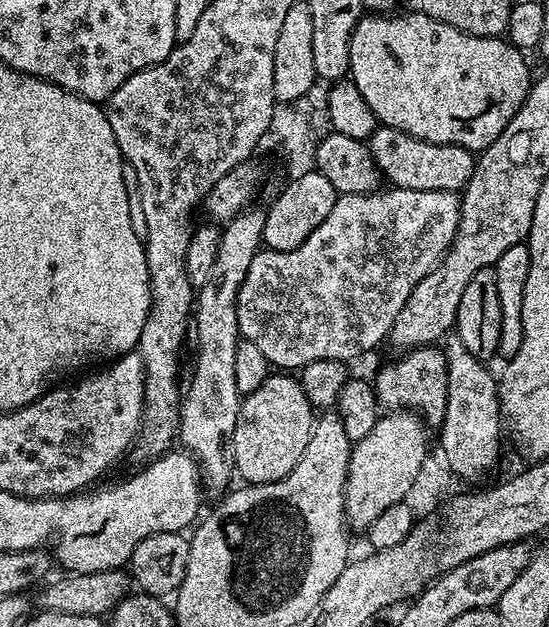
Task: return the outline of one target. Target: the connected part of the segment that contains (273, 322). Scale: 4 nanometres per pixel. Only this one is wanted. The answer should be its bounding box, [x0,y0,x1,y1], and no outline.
[236,186,462,369]

